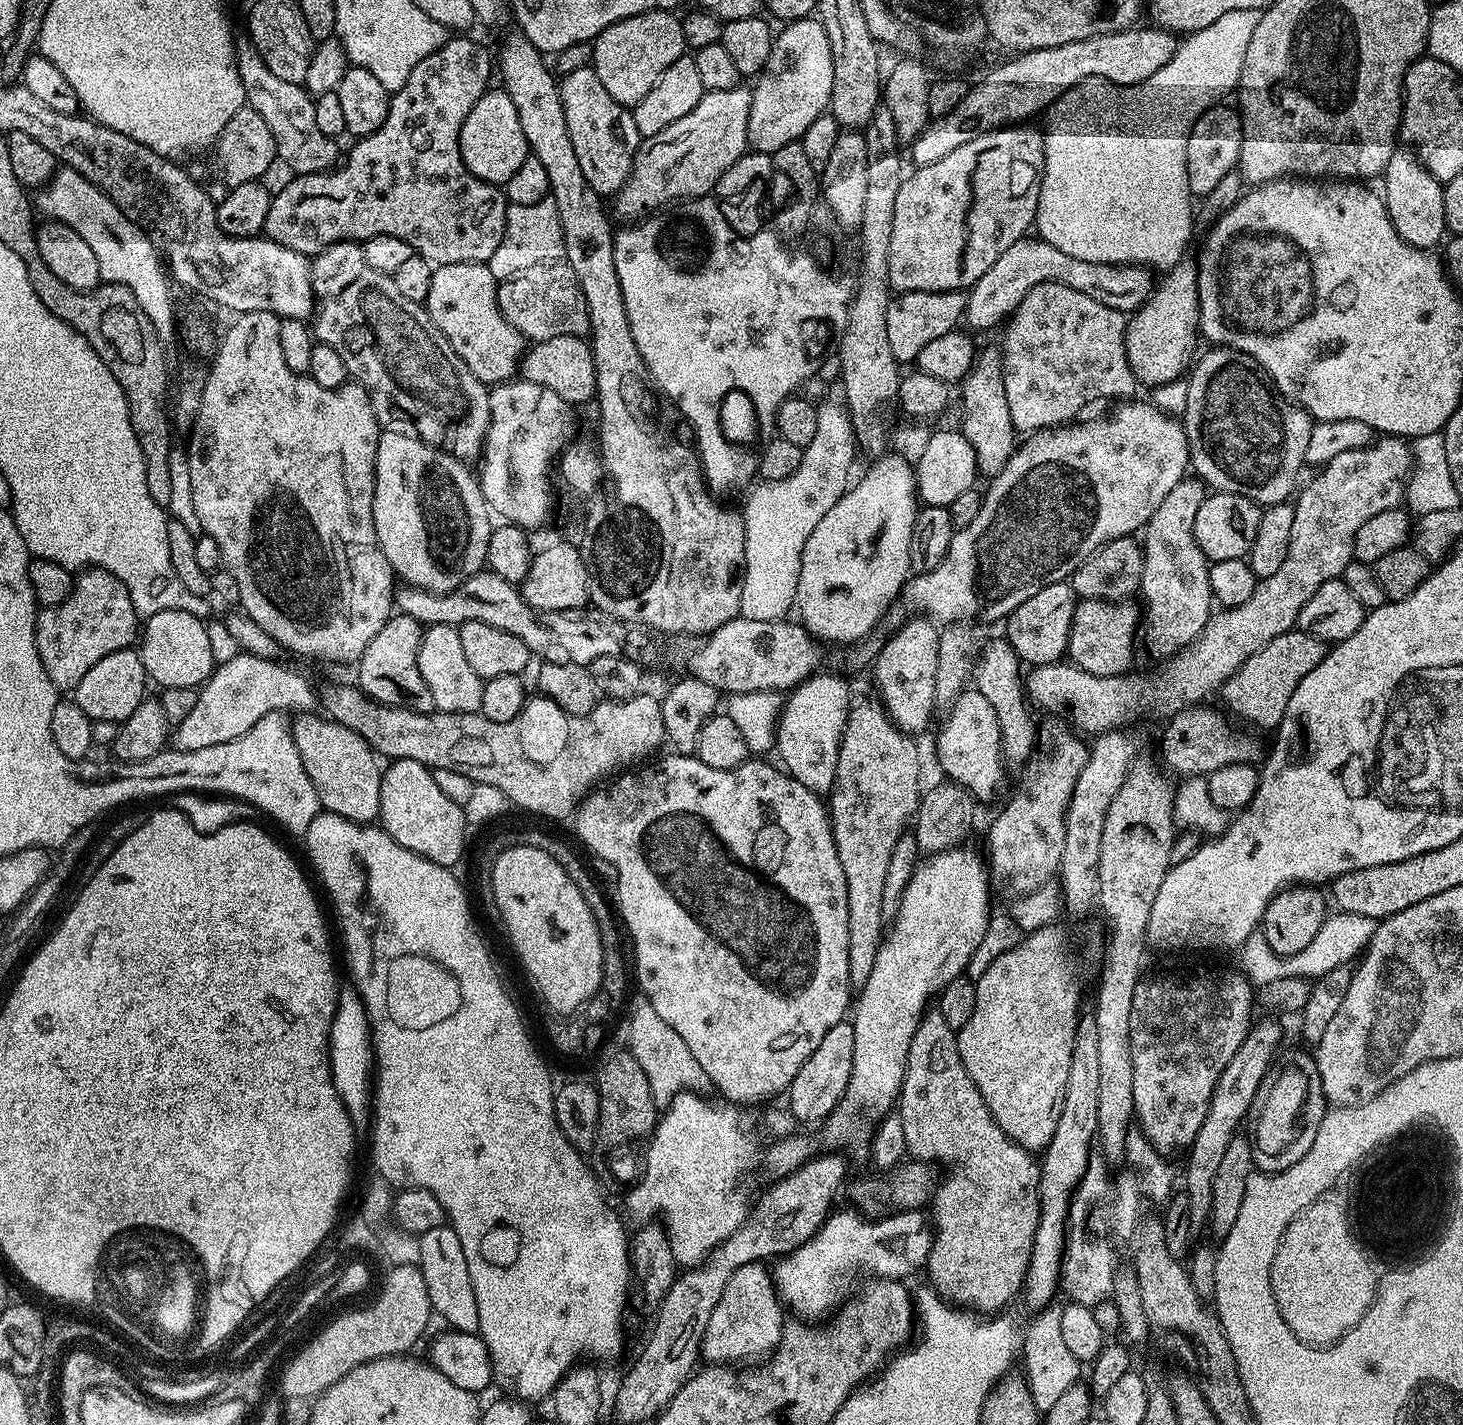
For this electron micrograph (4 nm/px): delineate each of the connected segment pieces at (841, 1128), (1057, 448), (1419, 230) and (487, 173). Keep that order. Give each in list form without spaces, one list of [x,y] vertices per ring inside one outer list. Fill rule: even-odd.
[[[957,846],[947,848],[945,852],[933,852],[927,858],[921,859],[912,871],[910,882],[906,886],[906,890],[900,899],[900,908],[896,911],[894,919],[891,921],[890,927],[885,931],[884,938],[880,942],[878,956],[874,958],[874,968],[870,970],[870,978],[866,978],[864,987],[859,989],[857,998],[854,1000],[854,1011],[850,1016],[850,1023],[854,1030],[854,1060],[850,1070],[850,1080],[844,1090],[844,1096],[838,1102],[836,1108],[828,1115],[828,1119],[823,1121],[824,1128],[824,1144],[828,1150],[844,1150],[840,1148],[849,1148],[850,1151],[856,1152],[859,1148],[867,1149],[874,1135],[874,1125],[883,1120],[885,1116],[893,1111],[894,1105],[900,1098],[900,1087],[904,1081],[906,1074],[906,1062],[910,1054],[910,1042],[914,1038],[914,1030],[924,1019],[928,1004],[933,1003],[934,998],[939,997],[940,991],[954,978],[958,978],[967,968],[968,963],[972,960],[972,955],[976,952],[976,947],[984,940],[984,935],[988,932],[988,896],[990,897],[990,877],[985,861],[976,852],[971,852],[965,846]]]
[[[1132,398],[1127,402],[1117,403],[1113,408],[1116,409],[1109,416],[1102,417],[1101,420],[1081,419],[1079,422],[1069,422],[1055,428],[1042,428],[1039,432],[1025,435],[1019,441],[1018,447],[1013,451],[1006,464],[1002,466],[999,474],[987,481],[988,489],[986,487],[983,489],[984,501],[978,510],[978,518],[974,518],[974,522],[970,522],[970,526],[953,531],[950,550],[946,550],[946,558],[942,558],[942,562],[938,562],[938,566],[934,566],[934,570],[921,572],[909,579],[902,596],[905,601],[908,599],[909,606],[916,611],[913,613],[919,614],[940,626],[952,626],[957,622],[976,622],[972,620],[1003,621],[1015,608],[1022,606],[1022,602],[1026,602],[1026,598],[1038,594],[1038,590],[1042,590],[1051,584],[1067,581],[1073,570],[1087,556],[1094,554],[1094,550],[1102,547],[1107,540],[1132,536],[1143,529],[1149,518],[1154,514],[1154,510],[1158,510],[1162,498],[1166,498],[1166,494],[1170,494],[1170,490],[1174,490],[1174,486],[1178,486],[1178,482],[1185,479],[1190,468],[1188,439],[1184,433],[1183,423],[1159,410],[1151,402],[1139,404],[1136,398]]]
[[[1393,151],[1390,162],[1386,162],[1382,173],[1384,209],[1387,210],[1394,230],[1404,243],[1425,250],[1435,249],[1435,244],[1439,245],[1446,236],[1444,185],[1424,169],[1424,164],[1416,156],[1415,151],[1400,151]]]
[[[489,90],[477,102],[474,110],[462,122],[460,131],[462,162],[480,180],[497,186],[507,185],[514,170],[522,166],[528,155],[528,139],[522,134],[522,122],[518,122],[518,110],[503,90]]]

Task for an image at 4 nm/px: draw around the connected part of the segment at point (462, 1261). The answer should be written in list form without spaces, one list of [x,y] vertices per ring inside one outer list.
[[[450,1226],[428,1230],[418,1236],[420,1259],[418,1267],[426,1278],[426,1294],[430,1294],[433,1313],[445,1320],[449,1329],[457,1332],[479,1333],[478,1298],[474,1298],[474,1282],[470,1282],[470,1266],[462,1254],[462,1242]]]

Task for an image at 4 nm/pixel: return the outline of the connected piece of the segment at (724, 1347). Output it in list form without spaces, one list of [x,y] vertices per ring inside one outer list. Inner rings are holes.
[[[760,1262],[743,1264],[734,1270],[734,1274],[730,1274],[726,1290],[722,1290],[722,1298],[718,1298],[714,1314],[710,1314],[710,1323],[706,1326],[704,1341],[700,1344],[705,1361],[716,1366],[740,1366],[745,1362],[759,1361],[776,1349],[784,1333],[785,1309],[780,1297],[776,1295],[772,1273],[764,1267]]]

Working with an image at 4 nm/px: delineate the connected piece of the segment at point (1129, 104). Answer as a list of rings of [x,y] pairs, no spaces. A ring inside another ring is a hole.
[[[1261,9],[1230,10],[1218,18],[1210,26],[1185,35],[1176,45],[1176,53],[1172,61],[1159,68],[1150,78],[1140,84],[1115,84],[1106,78],[1088,76],[1079,80],[1068,92],[1063,92],[1055,104],[1047,109],[1048,125],[1042,128],[1044,137],[1044,171],[1040,178],[1038,194],[1038,210],[1034,225],[1039,239],[1050,242],[1050,246],[1058,246],[1058,250],[1070,254],[1070,258],[1082,258],[1082,262],[1100,262],[1102,264],[1143,264],[1149,269],[1167,270],[1185,259],[1188,243],[1192,240],[1192,220],[1194,224],[1194,197],[1188,185],[1186,174],[1186,146],[1190,130],[1194,130],[1194,122],[1207,108],[1219,105],[1227,92],[1235,93],[1240,83],[1242,62],[1246,62],[1246,46],[1250,46],[1250,37],[1254,34],[1254,26],[1258,26]]]

